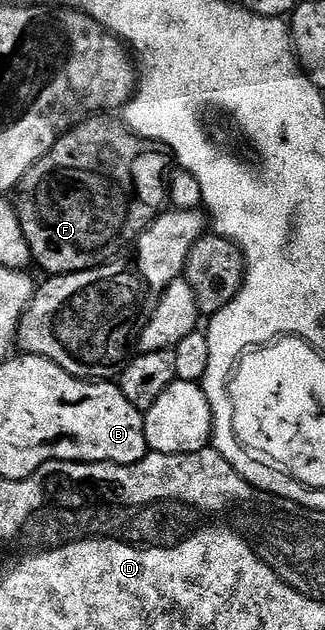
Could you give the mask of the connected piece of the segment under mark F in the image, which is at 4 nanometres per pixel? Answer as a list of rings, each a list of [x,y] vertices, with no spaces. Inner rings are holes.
[[[107,117],[84,118],[82,121],[76,123],[71,130],[61,135],[58,141],[53,145],[53,149],[49,149],[49,153],[45,153],[45,157],[41,157],[41,161],[37,161],[33,164],[29,169],[29,173],[25,173],[25,177],[19,182],[17,188],[17,196],[19,195],[19,199],[17,198],[17,208],[21,233],[25,235],[25,241],[31,250],[34,266],[36,268],[39,266],[41,270],[48,271],[49,274],[55,275],[54,277],[76,275],[78,271],[93,271],[102,268],[102,263],[105,262],[106,259],[113,258],[122,247],[127,247],[130,243],[132,246],[132,244],[138,240],[139,236],[159,218],[161,212],[164,210],[165,204],[168,202],[168,156],[164,154],[162,150],[148,145],[144,140],[140,139],[138,135],[132,135],[118,118],[115,118],[116,120],[103,118]]]

